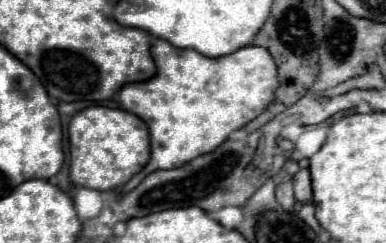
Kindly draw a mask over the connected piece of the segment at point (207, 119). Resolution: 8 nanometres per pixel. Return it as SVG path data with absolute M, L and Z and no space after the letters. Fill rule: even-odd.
M156 40L152 44L152 58L156 62L158 72L150 80L126 84L118 90L120 106L126 112L140 116L148 124L150 156L152 156L152 160L146 164L146 168L142 168L122 188L122 192L132 190L140 180L144 180L154 170L178 168L200 154L208 154L208 152L216 150L232 130L242 128L246 122L250 122L258 114L262 114L262 110L274 100L274 90L278 86L276 64L274 64L270 52L260 46L244 46L244 48L232 52L228 56L220 56L220 58L208 58L208 56L198 54L196 50L180 50L180 58L178 58L178 50L170 42Z

